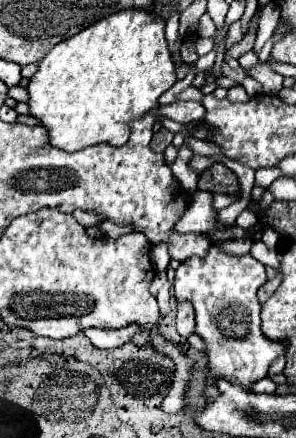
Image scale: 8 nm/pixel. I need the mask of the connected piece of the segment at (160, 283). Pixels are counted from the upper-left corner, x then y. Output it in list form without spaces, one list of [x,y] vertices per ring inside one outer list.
[[[157,271],[155,279],[151,283],[151,293],[157,297],[163,317],[171,311],[171,293],[169,293],[169,289],[171,289],[171,285],[167,281],[167,273],[165,271]]]

